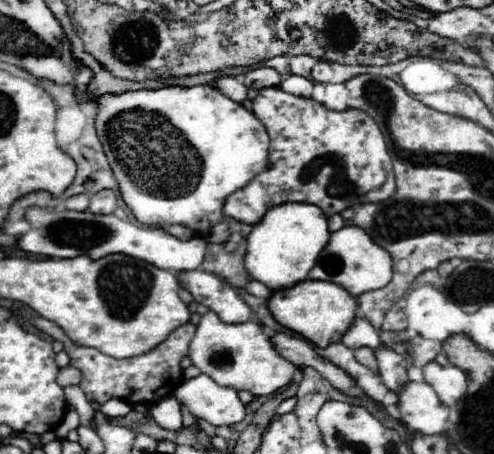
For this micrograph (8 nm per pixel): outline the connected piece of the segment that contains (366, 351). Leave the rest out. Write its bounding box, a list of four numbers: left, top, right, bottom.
[354,348,378,370]

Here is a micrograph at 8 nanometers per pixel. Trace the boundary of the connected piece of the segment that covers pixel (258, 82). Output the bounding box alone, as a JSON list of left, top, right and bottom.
[242,66,282,90]

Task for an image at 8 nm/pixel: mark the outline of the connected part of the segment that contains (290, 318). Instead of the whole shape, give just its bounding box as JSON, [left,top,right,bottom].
[266,280,356,348]

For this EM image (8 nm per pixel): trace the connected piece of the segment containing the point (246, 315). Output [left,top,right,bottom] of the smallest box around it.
[180,270,250,324]

